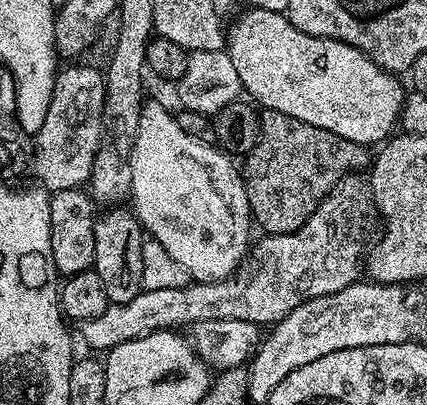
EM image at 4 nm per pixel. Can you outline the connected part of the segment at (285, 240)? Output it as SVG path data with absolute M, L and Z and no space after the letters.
M351 173L336 183L301 229L284 235L267 235L259 244L256 242L235 274L215 283L191 281L177 289L142 290L133 301L108 303L101 317L78 324L80 337L93 350L106 353L150 331L175 329L185 323L236 319L274 325L307 299L345 289L360 278L365 252L377 231L375 200L368 184L359 178L358 174Z

